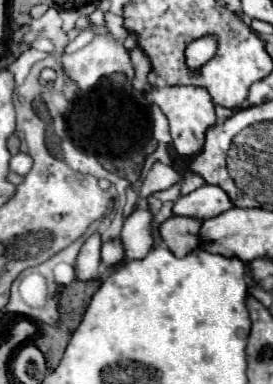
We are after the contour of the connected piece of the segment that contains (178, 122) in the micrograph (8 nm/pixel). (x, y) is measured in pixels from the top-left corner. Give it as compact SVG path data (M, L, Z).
M159 87L153 89L147 99L155 105L161 107L161 111L167 115L169 125L171 125L171 137L173 137L173 147L179 155L183 157L195 157L203 151L203 141L207 129L215 125L215 107L211 101L211 95L203 87Z

